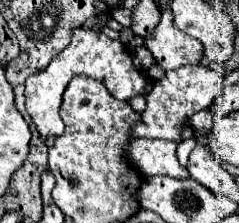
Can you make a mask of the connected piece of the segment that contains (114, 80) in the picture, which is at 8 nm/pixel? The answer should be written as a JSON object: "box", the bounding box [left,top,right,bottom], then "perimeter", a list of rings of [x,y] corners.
{"box":[24,27,148,139],"perimeter":[[[80,27],[80,29],[72,31],[70,45],[64,51],[60,51],[60,55],[56,55],[46,69],[38,71],[36,75],[30,75],[24,83],[26,85],[24,87],[26,111],[30,113],[32,121],[36,123],[36,129],[38,129],[42,139],[62,135],[64,123],[58,115],[58,109],[60,109],[60,103],[62,103],[62,93],[64,93],[68,81],[78,73],[86,73],[94,79],[100,79],[106,85],[106,89],[110,91],[110,95],[120,99],[120,101],[128,101],[136,95],[144,95],[146,85],[148,85],[148,77],[144,75],[144,71],[140,73],[134,67],[132,55],[124,47],[122,41],[110,39],[102,29],[94,31],[94,29],[82,29]]]}

